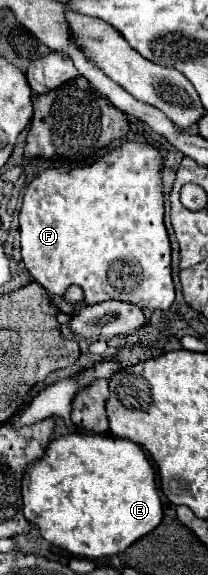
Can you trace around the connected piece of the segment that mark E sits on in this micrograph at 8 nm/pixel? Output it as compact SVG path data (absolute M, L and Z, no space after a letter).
M66 434L52 440L44 456L32 462L22 480L24 516L36 522L42 538L58 548L68 550L82 558L102 558L124 552L132 542L152 532L162 520L162 502L156 490L154 468L150 466L144 450L132 440L100 434Z

